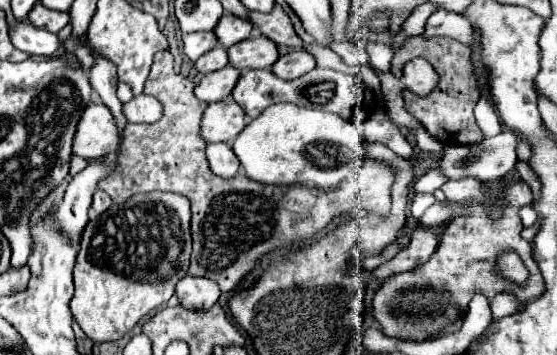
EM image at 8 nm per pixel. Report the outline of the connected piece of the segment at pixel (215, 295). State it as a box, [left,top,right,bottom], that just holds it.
[175,276,219,310]

